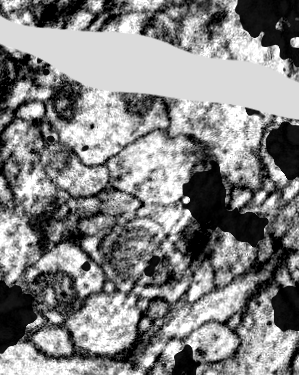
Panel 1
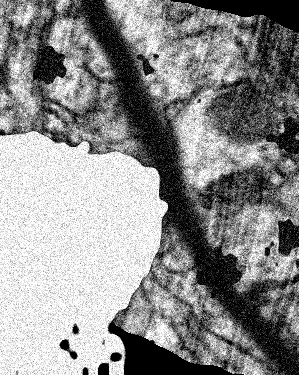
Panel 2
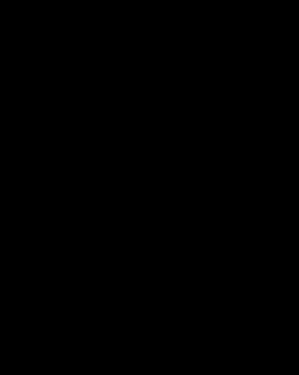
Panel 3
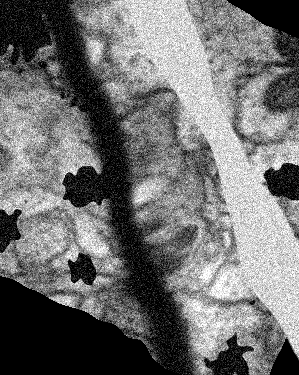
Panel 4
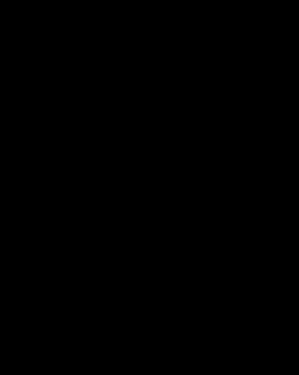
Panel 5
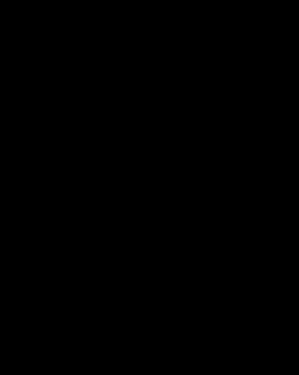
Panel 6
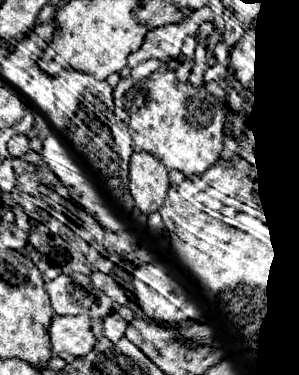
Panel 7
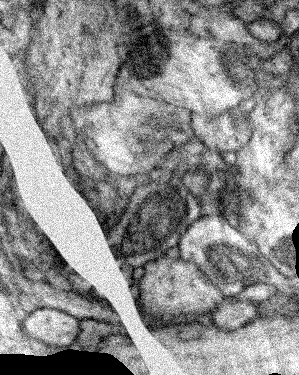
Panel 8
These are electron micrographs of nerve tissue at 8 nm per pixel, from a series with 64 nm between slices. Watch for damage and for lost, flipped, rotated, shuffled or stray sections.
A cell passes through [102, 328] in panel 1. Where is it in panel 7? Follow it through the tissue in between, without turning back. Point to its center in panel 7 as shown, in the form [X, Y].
[165, 294]

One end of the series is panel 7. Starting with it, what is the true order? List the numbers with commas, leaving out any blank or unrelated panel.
7, 4, 2, 8, 1

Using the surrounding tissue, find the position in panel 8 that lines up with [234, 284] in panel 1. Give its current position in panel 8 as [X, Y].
[21, 277]

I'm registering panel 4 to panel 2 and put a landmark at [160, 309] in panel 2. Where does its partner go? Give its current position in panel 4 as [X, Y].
[79, 289]

